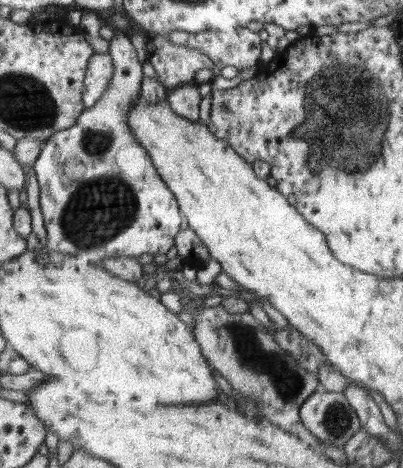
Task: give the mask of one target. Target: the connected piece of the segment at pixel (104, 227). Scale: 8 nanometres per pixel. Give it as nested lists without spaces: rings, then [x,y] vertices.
[[[115,32],[114,37],[110,40],[110,47],[108,50],[110,58],[113,60],[112,64],[115,70],[112,73],[112,81],[109,88],[105,90],[103,97],[97,104],[84,108],[84,112],[80,114],[79,120],[72,128],[63,130],[60,133],[55,133],[49,137],[41,149],[39,156],[35,159],[33,168],[41,189],[39,204],[45,222],[47,233],[47,250],[71,254],[75,258],[81,258],[81,262],[87,265],[99,265],[105,258],[111,256],[125,256],[125,257],[139,257],[141,254],[165,255],[170,248],[176,244],[177,233],[181,230],[181,210],[179,200],[172,194],[167,183],[160,177],[160,173],[156,170],[152,158],[149,156],[147,150],[138,143],[134,137],[132,128],[130,128],[129,110],[135,106],[142,96],[142,84],[144,76],[142,74],[142,65],[137,58],[137,51],[133,44],[131,44],[130,35],[123,32]]]

